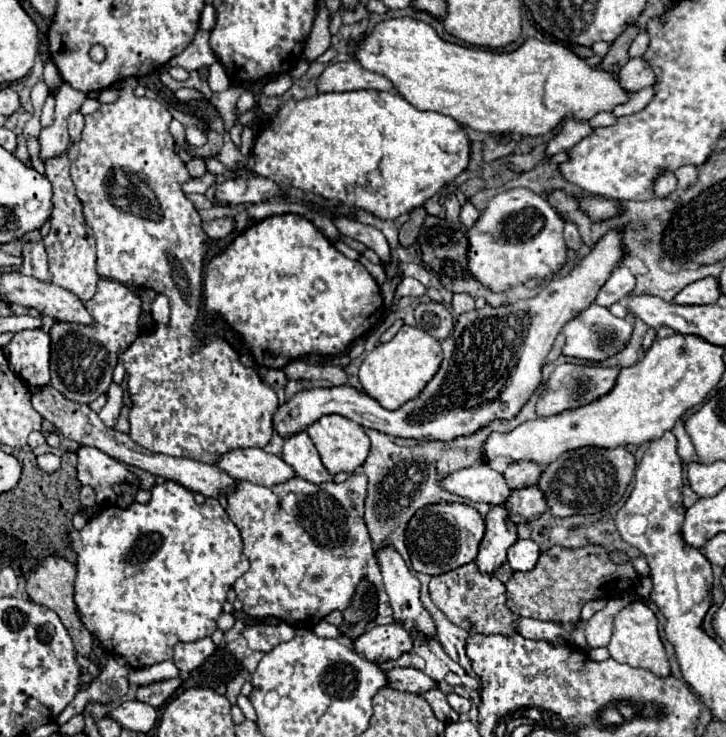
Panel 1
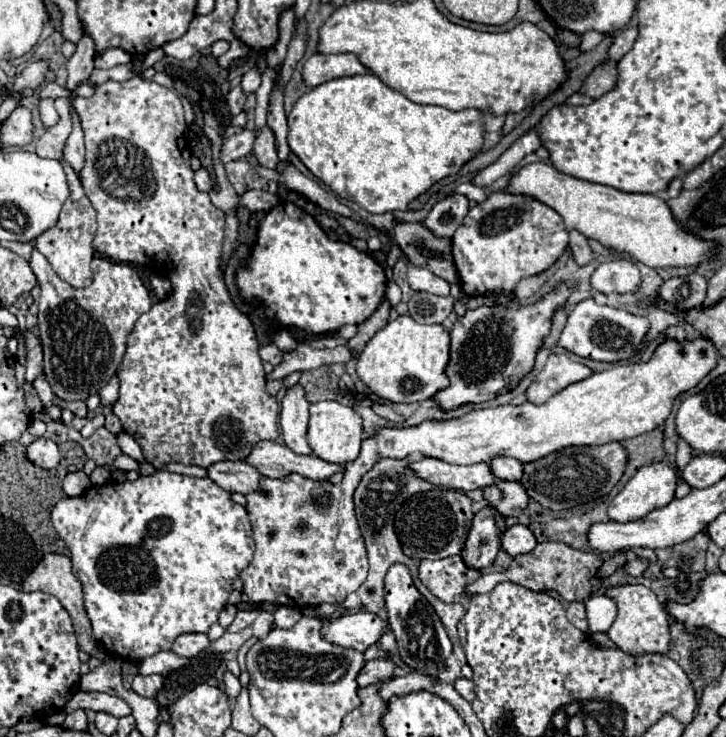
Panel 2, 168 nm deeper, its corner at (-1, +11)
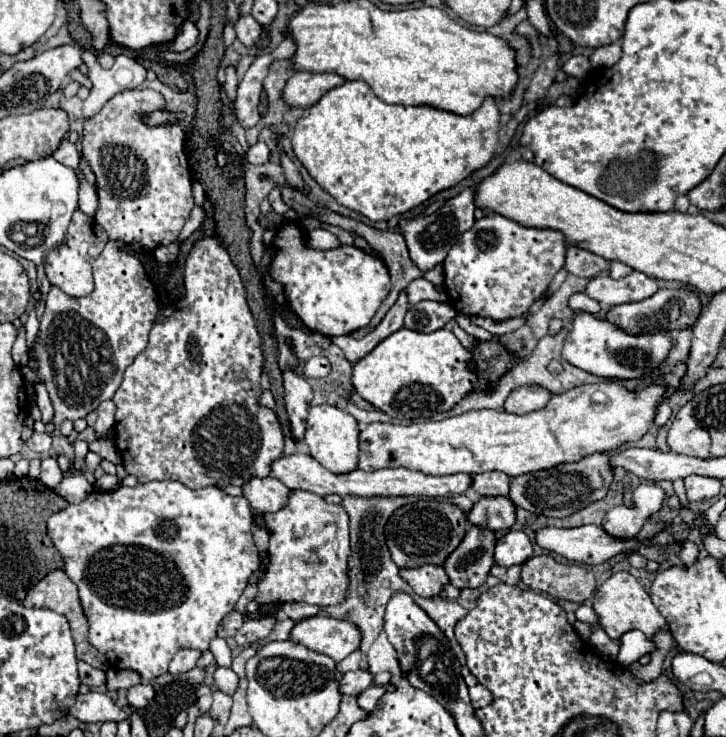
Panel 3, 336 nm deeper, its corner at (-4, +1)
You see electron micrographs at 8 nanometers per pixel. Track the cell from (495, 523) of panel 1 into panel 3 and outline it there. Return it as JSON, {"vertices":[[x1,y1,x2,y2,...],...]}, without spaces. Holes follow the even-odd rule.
{"vertices":[[472,525,460,547,442,565,450,583,458,589,480,587,494,565,494,543,496,537,492,531]]}

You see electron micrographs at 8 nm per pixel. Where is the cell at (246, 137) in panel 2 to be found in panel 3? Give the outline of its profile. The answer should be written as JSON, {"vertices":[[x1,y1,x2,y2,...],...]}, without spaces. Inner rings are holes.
{"vertices":[[258,141,256,145,252,145,248,149,248,161,252,165,264,165,268,159,270,159,270,149,268,149,268,145,264,141]]}

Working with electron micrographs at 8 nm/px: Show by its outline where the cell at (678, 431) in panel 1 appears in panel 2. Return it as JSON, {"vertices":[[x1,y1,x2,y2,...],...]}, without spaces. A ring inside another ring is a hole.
{"vertices":[[679,437,679,449,677,449,677,465,679,465,679,469,683,469,689,463,691,457,693,457,693,449,687,445,685,439]]}

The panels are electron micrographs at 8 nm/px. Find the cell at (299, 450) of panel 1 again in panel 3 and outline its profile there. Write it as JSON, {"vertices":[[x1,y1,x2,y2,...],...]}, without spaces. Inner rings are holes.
{"vertices":[[286,369,282,377,284,377,284,403,292,425,292,433,296,441,302,441,306,431,306,413,310,409,314,389,306,381,306,377,298,375,294,369]]}

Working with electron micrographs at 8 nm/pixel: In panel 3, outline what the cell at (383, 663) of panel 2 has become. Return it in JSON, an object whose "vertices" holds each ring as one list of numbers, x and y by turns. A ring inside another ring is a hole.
{"vertices":[[366,669,348,671,348,673,344,673,344,679,340,679,340,693,342,695,360,695,370,685,372,685,372,673,368,673]]}

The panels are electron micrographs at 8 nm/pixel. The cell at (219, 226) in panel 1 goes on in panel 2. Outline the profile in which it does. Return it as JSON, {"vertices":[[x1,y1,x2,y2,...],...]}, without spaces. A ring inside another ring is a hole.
{"vertices":[[245,191,239,197,239,207,245,207,249,211,269,211,279,203,277,195,271,195,267,191]]}

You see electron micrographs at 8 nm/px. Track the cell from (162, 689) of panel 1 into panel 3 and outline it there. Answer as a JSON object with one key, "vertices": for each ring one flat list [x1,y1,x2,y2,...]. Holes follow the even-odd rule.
{"vertices":[[134,685,128,689,128,703,130,707,138,707,144,709,148,705,148,701,154,697,154,687,152,685]]}

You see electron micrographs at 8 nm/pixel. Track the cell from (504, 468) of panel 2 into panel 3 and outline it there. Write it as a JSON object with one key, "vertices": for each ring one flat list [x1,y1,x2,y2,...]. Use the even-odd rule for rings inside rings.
{"vertices":[[490,471,490,473,480,473,480,475,472,475,472,489,476,489,476,493,480,493,482,497,492,497,492,495,508,495,510,489,510,477,498,471]]}

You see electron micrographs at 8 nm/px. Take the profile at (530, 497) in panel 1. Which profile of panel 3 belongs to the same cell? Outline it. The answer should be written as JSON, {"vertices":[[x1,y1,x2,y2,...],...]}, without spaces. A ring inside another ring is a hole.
{"vertices":[[482,497,468,511,468,523,490,531,508,529,514,525,514,521,516,507,508,497]]}

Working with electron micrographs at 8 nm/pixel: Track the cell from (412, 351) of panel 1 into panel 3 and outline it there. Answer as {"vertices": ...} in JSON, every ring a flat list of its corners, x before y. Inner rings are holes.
{"vertices":[[406,327,398,329,384,341,380,341,366,357,352,365,352,387,356,393,366,399,374,409,380,409,396,419,430,419,436,413,450,411,456,403,460,403,472,389,476,389,476,365,472,353,460,345,460,341,448,329,440,329,434,333,418,333]]}

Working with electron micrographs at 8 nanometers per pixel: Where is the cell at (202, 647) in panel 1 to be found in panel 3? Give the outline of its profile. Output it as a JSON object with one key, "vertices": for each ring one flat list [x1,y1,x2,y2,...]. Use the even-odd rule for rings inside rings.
{"vertices":[[182,649,174,655,174,659,170,661,170,667,168,667,168,673,172,675,178,675,178,673,186,673,190,669,196,667,196,661,202,653,200,651,194,651,194,649]]}

